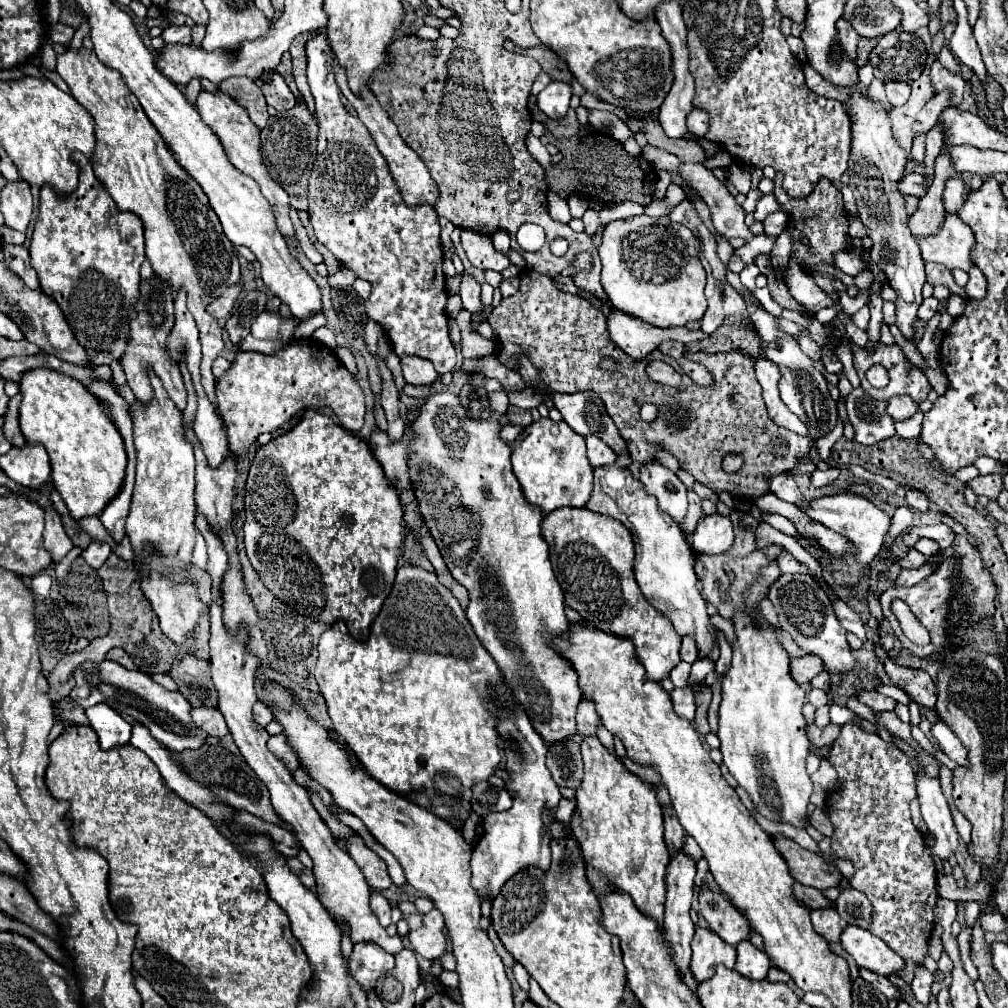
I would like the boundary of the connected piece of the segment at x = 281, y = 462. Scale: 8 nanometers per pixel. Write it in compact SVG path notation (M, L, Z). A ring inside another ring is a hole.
M306 410L298 426L256 450L246 482L244 512L246 554L266 588L282 598L286 606L294 606L298 614L326 626L344 620L354 638L366 640L370 622L374 622L392 590L404 542L398 494L386 482L368 444L328 416Z

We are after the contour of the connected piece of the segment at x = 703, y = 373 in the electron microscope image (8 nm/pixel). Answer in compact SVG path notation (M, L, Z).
M686 360L686 374L688 374L696 384L702 384L702 386L712 384L712 376L708 374L708 370L706 370L702 364L696 364L696 362Z

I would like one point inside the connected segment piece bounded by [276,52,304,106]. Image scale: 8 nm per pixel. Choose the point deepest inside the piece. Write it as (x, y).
(284, 68)

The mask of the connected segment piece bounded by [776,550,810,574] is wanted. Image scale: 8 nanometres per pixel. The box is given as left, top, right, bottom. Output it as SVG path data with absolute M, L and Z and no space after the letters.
M782 550L780 552L780 556L776 558L776 564L780 566L780 572L784 574L784 572L802 572L802 574L810 574L808 572L808 568L802 564L802 562L798 562L790 552L786 552L786 550Z

